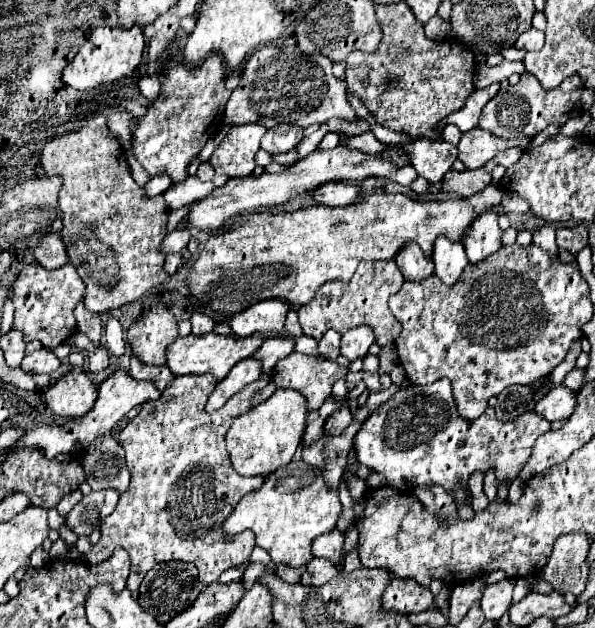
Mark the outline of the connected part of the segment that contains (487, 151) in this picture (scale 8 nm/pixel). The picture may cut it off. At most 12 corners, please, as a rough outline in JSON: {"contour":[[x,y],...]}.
{"contour":[[476,127],[462,133],[458,159],[478,169],[498,151],[530,137],[502,139]]}

